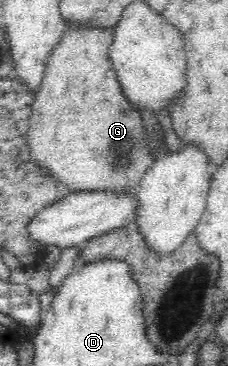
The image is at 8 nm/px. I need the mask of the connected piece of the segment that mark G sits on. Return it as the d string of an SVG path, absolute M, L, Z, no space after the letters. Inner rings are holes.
M75 21L66 22L66 29L61 34L60 39L53 45L54 49L48 53L46 57L46 65L44 65L43 76L39 88L35 91L35 98L32 104L32 115L30 118L30 127L28 133L28 146L30 146L30 153L32 158L40 164L46 166L50 170L51 177L56 178L56 182L62 181L68 184L70 191L78 192L80 190L95 190L108 189L110 190L127 190L130 186L138 187L145 169L154 161L147 156L147 149L145 149L144 136L142 136L142 119L139 110L136 106L128 100L126 94L122 91L122 86L116 77L116 72L111 65L109 59L108 47L112 43L112 29L104 27L104 25L89 25L89 23L75 23Z

